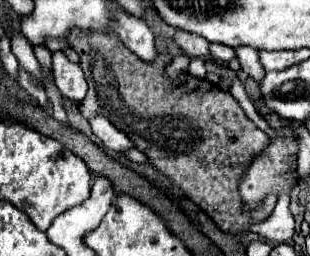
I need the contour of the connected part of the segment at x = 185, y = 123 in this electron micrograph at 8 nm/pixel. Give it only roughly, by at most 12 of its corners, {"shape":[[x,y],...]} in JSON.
{"shape":[[71,28],[79,112],[125,132],[223,232],[269,218],[237,188],[269,136],[115,32]]}

